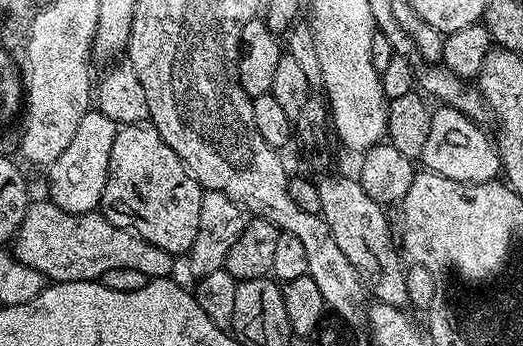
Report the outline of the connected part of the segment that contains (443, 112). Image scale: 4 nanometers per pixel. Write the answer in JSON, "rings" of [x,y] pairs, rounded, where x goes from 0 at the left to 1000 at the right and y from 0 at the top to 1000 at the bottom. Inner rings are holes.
{"rings":[[[836,306],[826,324],[822,350],[822,387],[815,393],[815,422],[807,428],[801,468],[816,491],[837,500],[845,512],[860,512],[860,523],[883,523],[885,529],[939,529],[958,503],[956,442],[948,434],[937,390],[924,379],[912,347],[876,327],[866,309]]]}

